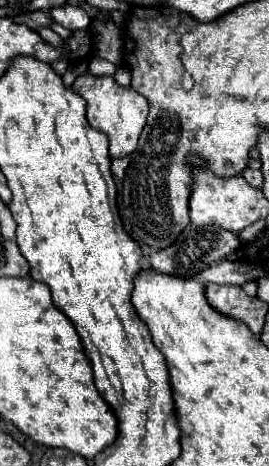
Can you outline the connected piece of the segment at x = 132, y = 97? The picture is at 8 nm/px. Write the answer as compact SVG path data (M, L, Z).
M80 75L72 89L86 99L86 117L88 123L106 133L108 141L110 141L110 157L128 157L136 145L138 145L138 137L146 125L148 119L148 101L142 99L142 95L138 91L134 91L132 87L122 87L114 81L114 77L92 77L92 75Z

